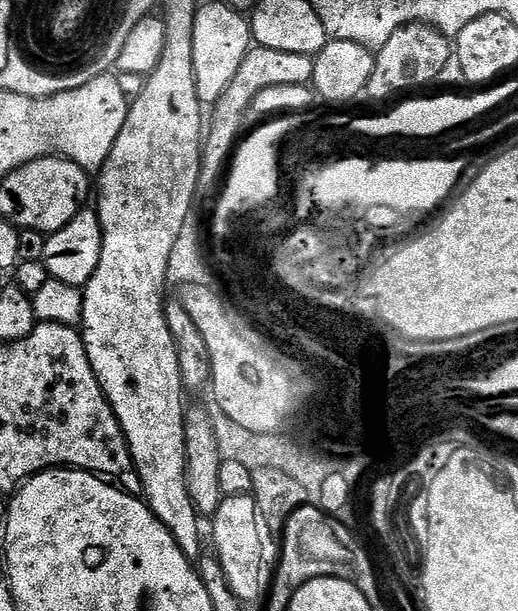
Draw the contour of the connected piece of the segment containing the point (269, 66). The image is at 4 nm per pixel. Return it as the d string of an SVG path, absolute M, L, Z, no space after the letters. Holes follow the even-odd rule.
M258 45L251 47L245 59L242 60L242 64L239 65L234 80L222 92L216 104L211 107L210 125L207 127L202 143L199 180L201 187L212 186L216 181L217 183L221 181L222 171L229 159L233 157L238 146L238 139L241 137L240 121L243 120L244 113L247 115L251 111L254 96L258 96L258 92L266 92L266 88L309 85L314 76L315 63L315 57L298 56L298 52L277 52L274 48ZM220 169L222 169L221 174Z

